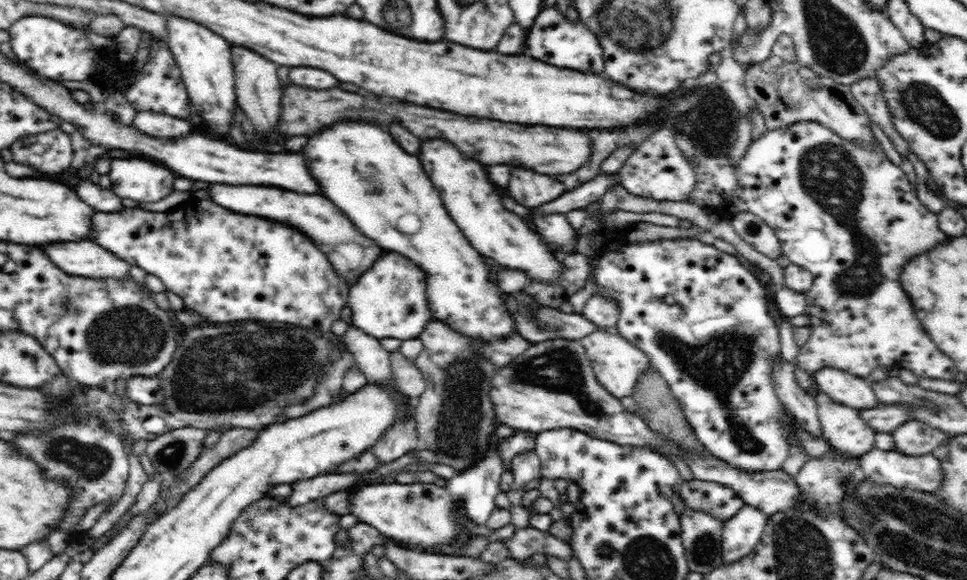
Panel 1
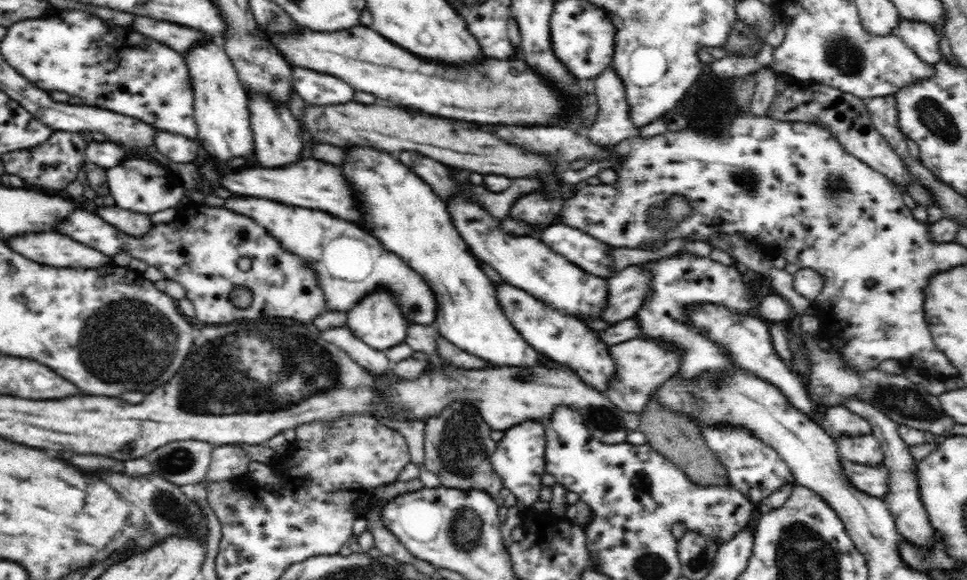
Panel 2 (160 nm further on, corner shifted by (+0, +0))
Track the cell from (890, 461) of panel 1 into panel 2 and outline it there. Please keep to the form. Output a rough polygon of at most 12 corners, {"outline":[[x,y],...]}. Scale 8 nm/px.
{"outline":[[842,458],[846,478],[858,490],[881,499],[889,472],[883,462],[864,466]]}

